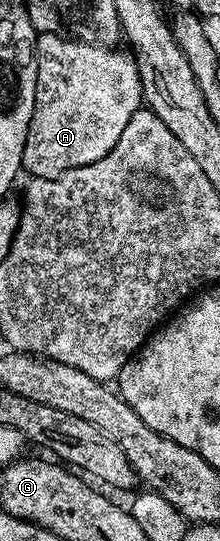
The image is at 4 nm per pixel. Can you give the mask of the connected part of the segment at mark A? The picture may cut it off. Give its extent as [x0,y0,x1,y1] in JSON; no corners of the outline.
[22,33,143,180]

